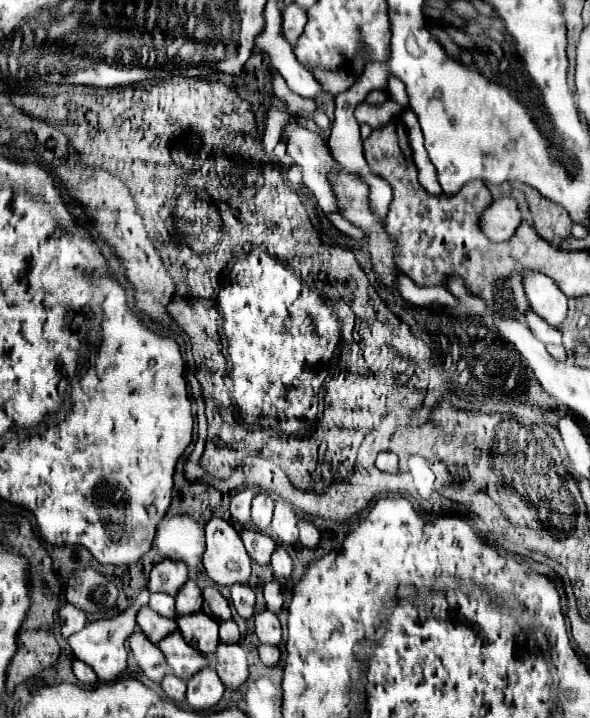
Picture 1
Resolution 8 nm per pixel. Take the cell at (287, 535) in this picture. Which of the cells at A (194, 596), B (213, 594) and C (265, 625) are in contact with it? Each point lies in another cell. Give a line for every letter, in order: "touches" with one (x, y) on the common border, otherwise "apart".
A: apart
B: apart
C: apart

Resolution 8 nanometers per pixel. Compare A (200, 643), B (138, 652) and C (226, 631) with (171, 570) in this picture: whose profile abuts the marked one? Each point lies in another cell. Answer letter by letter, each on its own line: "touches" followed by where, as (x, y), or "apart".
A: apart
B: apart
C: apart

